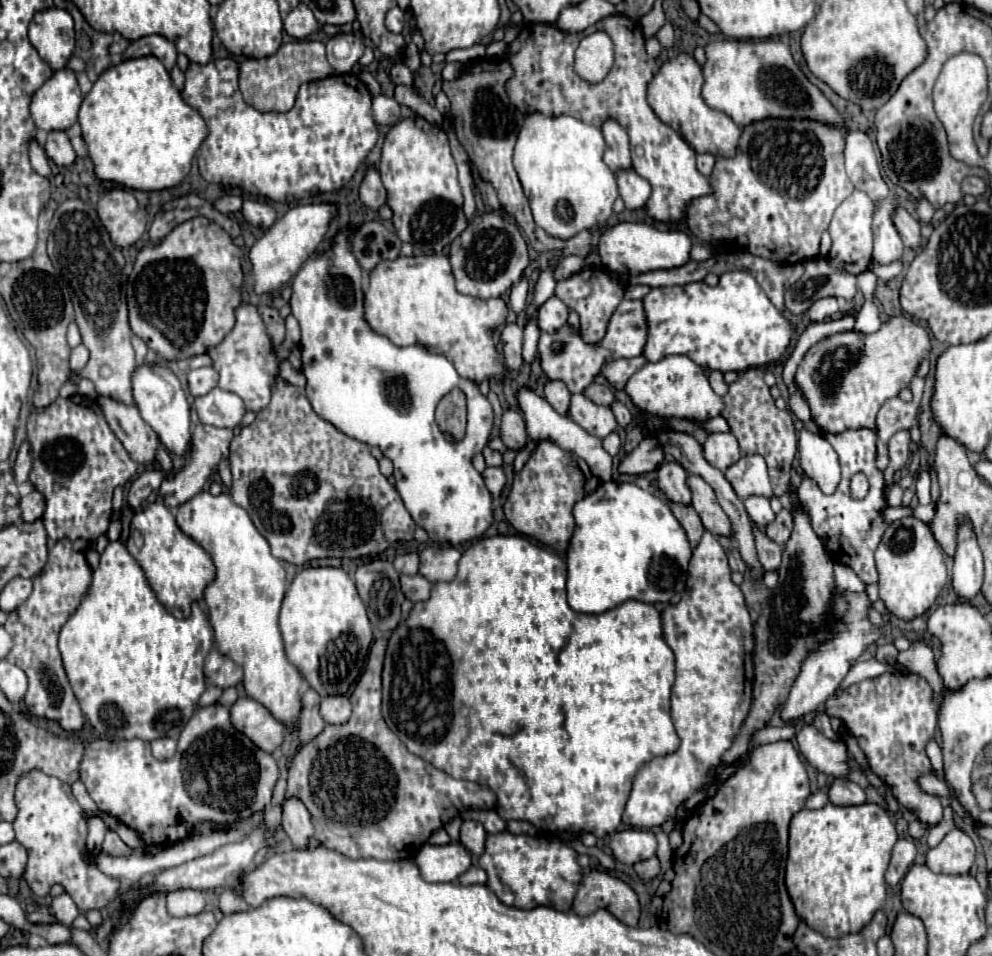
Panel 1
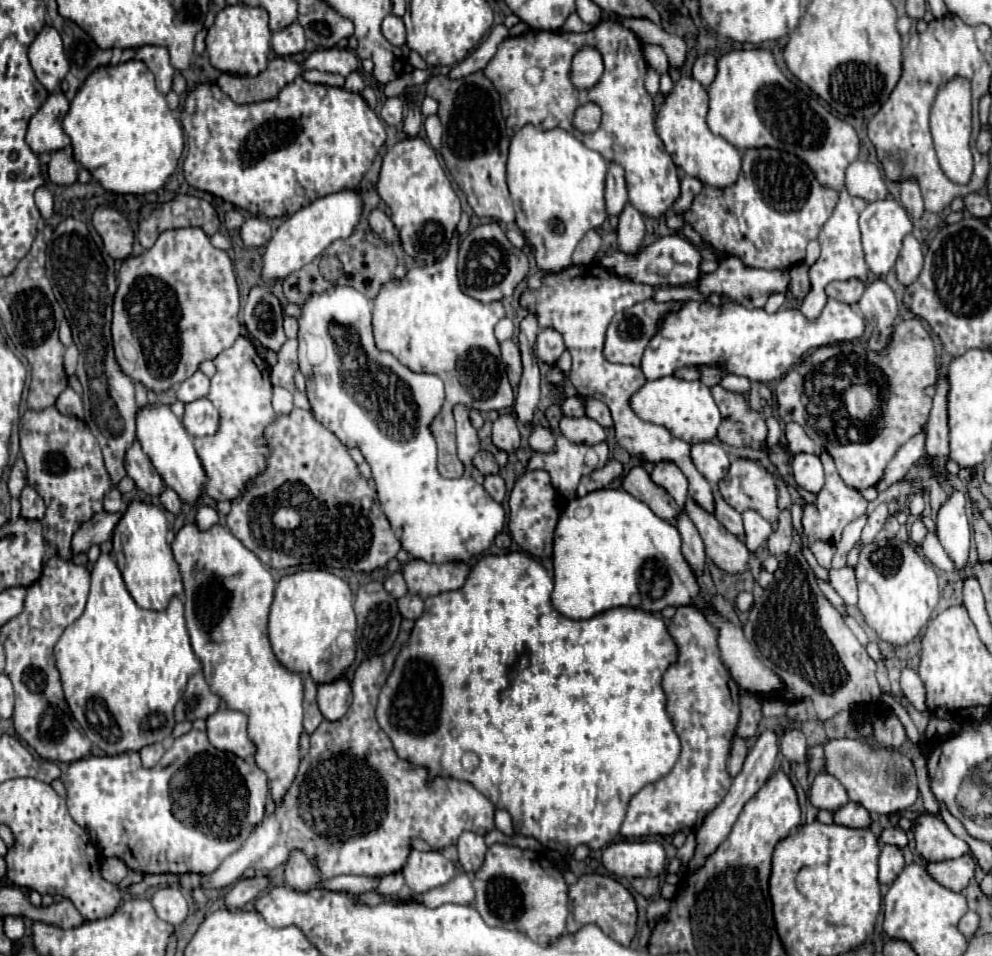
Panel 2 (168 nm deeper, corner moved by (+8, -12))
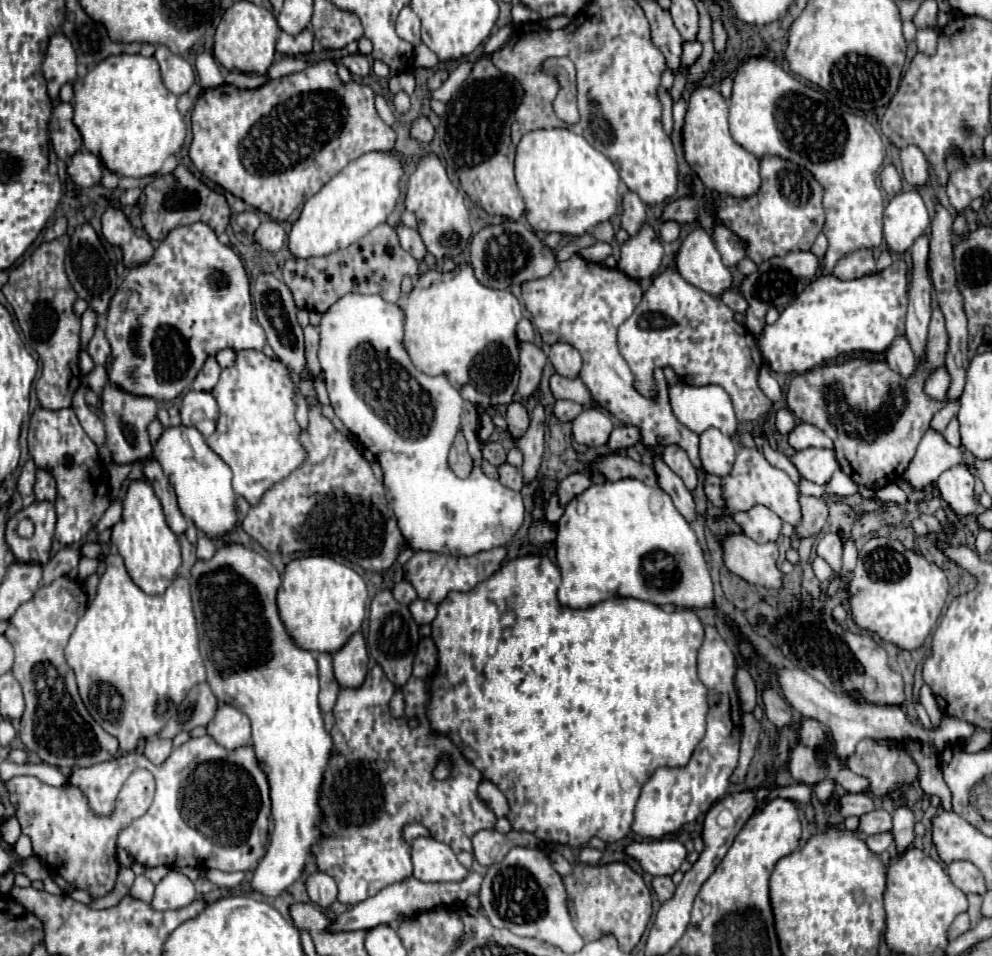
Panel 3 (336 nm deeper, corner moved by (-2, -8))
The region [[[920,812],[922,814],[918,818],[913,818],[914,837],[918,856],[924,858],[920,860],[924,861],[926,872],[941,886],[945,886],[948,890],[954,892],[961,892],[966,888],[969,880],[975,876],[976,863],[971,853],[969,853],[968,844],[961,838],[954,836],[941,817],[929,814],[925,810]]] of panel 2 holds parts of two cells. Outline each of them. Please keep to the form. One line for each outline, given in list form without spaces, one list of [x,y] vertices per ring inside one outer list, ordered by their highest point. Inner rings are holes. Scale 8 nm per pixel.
[[[925,810],[920,812],[918,818],[913,818],[915,847],[919,858],[924,858],[920,860],[941,862],[969,853],[968,844],[954,836],[941,817]]]
[[[971,853],[959,858],[942,860],[941,862],[924,862],[924,867],[928,875],[941,886],[945,886],[948,890],[961,892],[966,888],[970,879],[975,874],[975,859]]]

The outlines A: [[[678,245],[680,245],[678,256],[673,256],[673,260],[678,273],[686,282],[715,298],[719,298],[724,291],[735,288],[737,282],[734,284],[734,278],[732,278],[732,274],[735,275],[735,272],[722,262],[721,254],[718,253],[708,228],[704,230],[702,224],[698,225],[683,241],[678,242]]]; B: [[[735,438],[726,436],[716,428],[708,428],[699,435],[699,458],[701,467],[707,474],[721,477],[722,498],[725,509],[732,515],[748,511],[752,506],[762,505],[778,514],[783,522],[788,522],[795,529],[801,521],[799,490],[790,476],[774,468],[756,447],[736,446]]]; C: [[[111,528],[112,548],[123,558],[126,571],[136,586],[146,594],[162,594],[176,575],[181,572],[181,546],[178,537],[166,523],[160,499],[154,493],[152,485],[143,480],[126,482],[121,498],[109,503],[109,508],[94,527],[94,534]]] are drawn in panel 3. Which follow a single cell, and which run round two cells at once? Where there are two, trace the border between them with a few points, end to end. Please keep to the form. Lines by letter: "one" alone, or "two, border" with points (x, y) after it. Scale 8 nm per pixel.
A: one
B: two, border (738, 448), (731, 468), (721, 477)
C: two, border (121, 498), (121, 515), (112, 528)

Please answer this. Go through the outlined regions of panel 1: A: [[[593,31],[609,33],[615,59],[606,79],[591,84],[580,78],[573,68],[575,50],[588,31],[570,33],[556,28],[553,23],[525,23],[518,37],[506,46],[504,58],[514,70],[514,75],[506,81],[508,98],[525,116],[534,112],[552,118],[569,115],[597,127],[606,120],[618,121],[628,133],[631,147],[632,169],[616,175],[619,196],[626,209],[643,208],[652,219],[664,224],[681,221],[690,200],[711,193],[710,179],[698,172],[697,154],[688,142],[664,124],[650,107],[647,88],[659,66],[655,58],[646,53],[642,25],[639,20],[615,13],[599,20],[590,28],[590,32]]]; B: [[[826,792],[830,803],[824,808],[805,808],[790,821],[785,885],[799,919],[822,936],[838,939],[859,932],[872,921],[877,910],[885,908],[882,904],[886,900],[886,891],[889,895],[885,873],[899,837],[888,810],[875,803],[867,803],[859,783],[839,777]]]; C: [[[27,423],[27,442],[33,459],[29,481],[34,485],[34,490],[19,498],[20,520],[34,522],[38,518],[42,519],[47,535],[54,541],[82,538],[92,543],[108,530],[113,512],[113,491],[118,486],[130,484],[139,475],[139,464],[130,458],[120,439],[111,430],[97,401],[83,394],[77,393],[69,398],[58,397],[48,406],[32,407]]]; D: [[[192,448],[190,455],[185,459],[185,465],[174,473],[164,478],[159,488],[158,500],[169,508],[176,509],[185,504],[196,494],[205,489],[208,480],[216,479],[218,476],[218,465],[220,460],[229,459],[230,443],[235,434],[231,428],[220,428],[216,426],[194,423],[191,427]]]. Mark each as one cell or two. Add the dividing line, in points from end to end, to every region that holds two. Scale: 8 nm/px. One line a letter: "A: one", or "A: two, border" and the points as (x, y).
A: two, border (632, 169), (650, 186), (650, 193), (644, 204), (645, 208)
B: two, border (830, 803), (835, 805), (866, 803)
C: two, border (34, 489), (45, 500), (42, 518)
D: one

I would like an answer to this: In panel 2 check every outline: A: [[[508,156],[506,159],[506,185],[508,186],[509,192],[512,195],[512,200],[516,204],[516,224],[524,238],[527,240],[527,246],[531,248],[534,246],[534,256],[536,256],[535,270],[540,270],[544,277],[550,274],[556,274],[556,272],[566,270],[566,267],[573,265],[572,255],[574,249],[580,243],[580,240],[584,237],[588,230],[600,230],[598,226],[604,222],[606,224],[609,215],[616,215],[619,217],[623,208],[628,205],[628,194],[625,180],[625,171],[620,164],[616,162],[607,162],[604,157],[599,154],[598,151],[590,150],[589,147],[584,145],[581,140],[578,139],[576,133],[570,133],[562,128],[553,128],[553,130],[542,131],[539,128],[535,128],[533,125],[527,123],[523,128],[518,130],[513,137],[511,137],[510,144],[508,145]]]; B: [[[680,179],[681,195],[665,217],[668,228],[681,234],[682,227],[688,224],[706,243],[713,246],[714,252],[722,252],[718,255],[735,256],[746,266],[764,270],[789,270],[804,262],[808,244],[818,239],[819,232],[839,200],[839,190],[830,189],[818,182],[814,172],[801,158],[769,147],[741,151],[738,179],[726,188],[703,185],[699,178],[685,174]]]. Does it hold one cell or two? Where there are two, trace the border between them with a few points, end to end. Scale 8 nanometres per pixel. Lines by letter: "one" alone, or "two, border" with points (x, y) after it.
A: two, border (609, 162), (604, 177), (604, 205), (605, 210), (609, 214)
B: two, border (703, 185), (683, 212), (678, 213), (672, 210)

